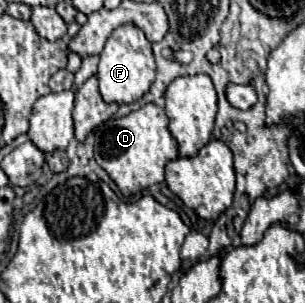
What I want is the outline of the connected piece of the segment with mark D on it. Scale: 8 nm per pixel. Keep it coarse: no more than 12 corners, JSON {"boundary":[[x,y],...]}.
{"boundary":[[153,102],[109,118],[97,164],[125,196],[163,182],[179,146]]}

